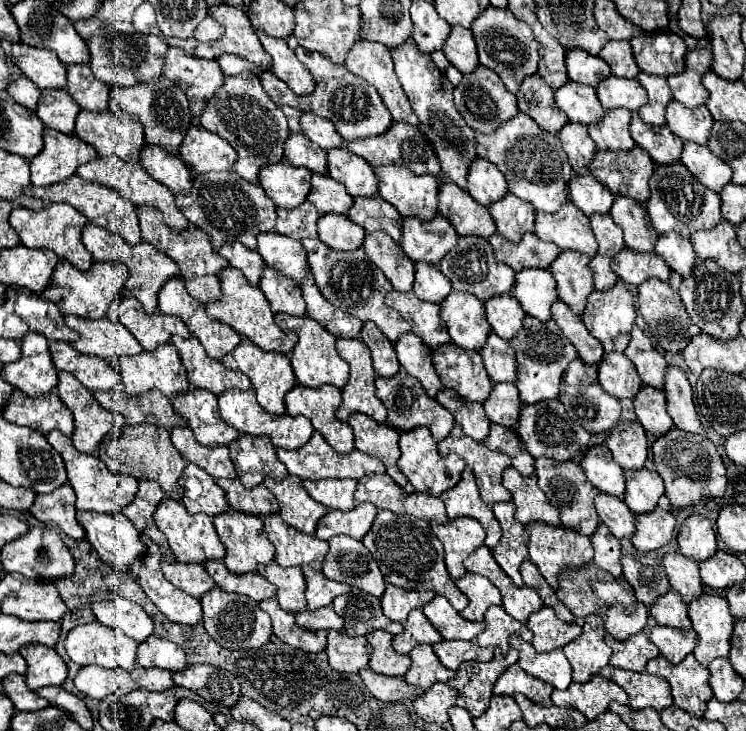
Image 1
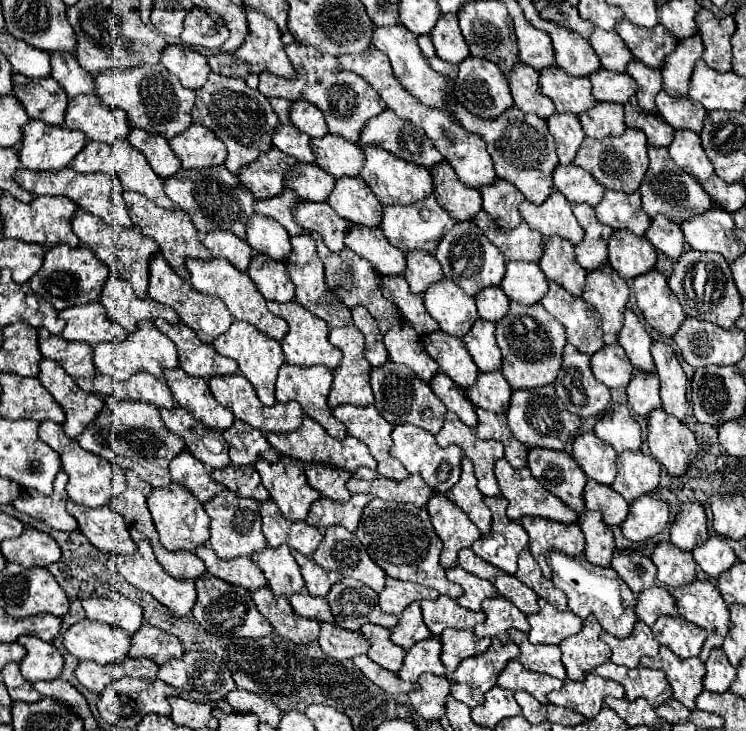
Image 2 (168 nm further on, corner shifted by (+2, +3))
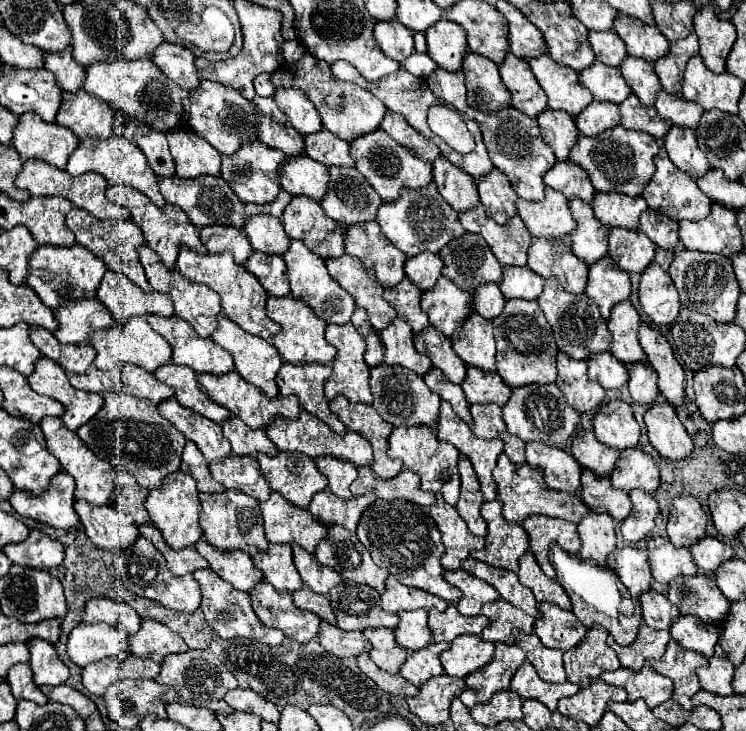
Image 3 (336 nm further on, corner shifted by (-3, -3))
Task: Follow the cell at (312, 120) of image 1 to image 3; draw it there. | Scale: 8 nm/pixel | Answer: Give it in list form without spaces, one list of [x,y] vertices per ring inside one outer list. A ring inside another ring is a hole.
[[[276,88],[274,92],[274,102],[278,108],[288,116],[290,124],[302,134],[314,134],[322,128],[320,114],[316,112],[314,104],[306,96],[304,90],[298,88]]]

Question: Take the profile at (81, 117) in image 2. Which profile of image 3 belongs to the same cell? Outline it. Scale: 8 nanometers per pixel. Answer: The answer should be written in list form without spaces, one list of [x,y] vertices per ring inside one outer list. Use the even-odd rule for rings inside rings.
[[[62,92],[62,104],[56,114],[56,124],[70,128],[78,138],[92,136],[98,140],[106,140],[114,134],[114,118],[116,112],[104,104],[102,100],[78,92]]]

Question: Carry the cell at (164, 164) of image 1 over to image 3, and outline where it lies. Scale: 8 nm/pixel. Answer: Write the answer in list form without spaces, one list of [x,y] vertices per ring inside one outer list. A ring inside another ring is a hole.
[[[126,118],[124,136],[130,142],[134,140],[142,148],[142,152],[148,158],[150,168],[154,170],[154,174],[158,178],[162,178],[162,176],[174,176],[174,158],[170,156],[168,140],[166,140],[164,132],[150,130],[146,124],[138,124],[138,120]]]

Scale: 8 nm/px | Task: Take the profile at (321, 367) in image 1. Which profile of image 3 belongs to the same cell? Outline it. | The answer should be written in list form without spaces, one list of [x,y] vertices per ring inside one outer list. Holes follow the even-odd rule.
[[[270,296],[268,302],[266,302],[266,314],[268,318],[272,318],[274,322],[280,324],[280,332],[272,338],[274,342],[274,348],[278,350],[280,358],[284,362],[292,362],[292,364],[312,364],[312,362],[320,362],[320,364],[330,364],[336,356],[336,348],[330,346],[326,340],[324,340],[324,328],[326,328],[326,322],[322,322],[308,304],[304,304],[302,300],[298,298],[292,298],[292,296],[280,296],[280,298],[274,298]]]

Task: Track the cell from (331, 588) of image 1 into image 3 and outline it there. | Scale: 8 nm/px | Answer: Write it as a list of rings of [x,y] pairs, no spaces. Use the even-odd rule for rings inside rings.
[[[292,544],[292,548],[294,548],[294,564],[308,588],[312,588],[318,594],[328,594],[332,586],[338,586],[342,582],[340,574],[334,572],[330,566],[320,564],[314,554],[306,552],[298,544]]]

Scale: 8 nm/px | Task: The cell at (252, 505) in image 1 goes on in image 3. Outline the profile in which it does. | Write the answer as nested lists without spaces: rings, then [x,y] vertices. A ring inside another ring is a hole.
[[[230,454],[224,460],[212,462],[210,472],[224,488],[236,488],[260,502],[270,498],[270,484],[264,480],[254,456]]]

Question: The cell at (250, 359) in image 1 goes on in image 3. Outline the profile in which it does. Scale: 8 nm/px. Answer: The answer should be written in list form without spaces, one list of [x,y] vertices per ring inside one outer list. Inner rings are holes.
[[[222,314],[218,316],[218,326],[216,326],[214,334],[212,334],[212,340],[214,340],[218,346],[222,346],[224,350],[228,350],[228,352],[232,354],[236,372],[238,372],[246,382],[254,384],[256,388],[260,388],[260,390],[262,390],[266,396],[270,396],[270,398],[274,398],[274,396],[278,394],[278,386],[276,386],[274,376],[276,376],[276,372],[280,370],[280,366],[282,366],[282,358],[278,356],[276,348],[274,348],[270,342],[266,342],[266,340],[262,340],[262,338],[256,338],[256,336],[252,336],[252,334],[248,334],[248,332],[244,332],[236,322],[230,322],[230,318],[226,318],[226,316],[222,316]]]

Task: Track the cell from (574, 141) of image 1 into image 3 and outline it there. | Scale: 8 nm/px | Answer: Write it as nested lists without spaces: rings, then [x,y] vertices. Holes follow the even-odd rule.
[[[546,108],[544,112],[540,112],[536,116],[536,120],[538,120],[538,126],[542,130],[542,138],[554,150],[556,158],[566,160],[572,146],[576,144],[576,140],[580,136],[572,116],[562,112],[562,110]]]

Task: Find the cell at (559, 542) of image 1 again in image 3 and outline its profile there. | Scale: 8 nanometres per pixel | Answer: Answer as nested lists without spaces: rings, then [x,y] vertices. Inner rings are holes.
[[[528,516],[522,520],[522,528],[528,534],[530,540],[530,550],[536,556],[542,572],[548,578],[554,578],[556,572],[548,562],[548,552],[550,544],[560,544],[562,550],[576,554],[580,550],[580,538],[576,532],[576,524],[568,520],[558,520],[550,516]]]

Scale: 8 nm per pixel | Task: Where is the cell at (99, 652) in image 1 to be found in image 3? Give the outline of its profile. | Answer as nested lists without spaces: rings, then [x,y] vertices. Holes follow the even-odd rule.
[[[80,622],[68,636],[68,658],[84,668],[90,662],[116,656],[126,660],[128,652],[128,634],[110,624],[84,624]]]

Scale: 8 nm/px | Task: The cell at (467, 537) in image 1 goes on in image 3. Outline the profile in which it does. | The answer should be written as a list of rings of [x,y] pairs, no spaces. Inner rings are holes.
[[[436,494],[436,504],[430,506],[430,516],[442,534],[442,544],[446,548],[442,566],[446,570],[458,570],[460,562],[470,556],[470,550],[484,548],[484,538],[474,536],[466,528],[466,522],[458,516],[456,508],[450,506],[440,494]]]

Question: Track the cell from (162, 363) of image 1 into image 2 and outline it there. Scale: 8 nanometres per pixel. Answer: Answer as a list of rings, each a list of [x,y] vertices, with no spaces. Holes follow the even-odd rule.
[[[145,322],[139,326],[137,332],[129,334],[129,338],[125,342],[97,344],[95,346],[95,366],[97,366],[97,372],[109,374],[121,382],[129,380],[137,372],[147,372],[147,374],[153,374],[155,378],[163,380],[165,370],[179,368],[179,354],[177,354],[177,348],[169,336],[159,332],[153,322]]]

